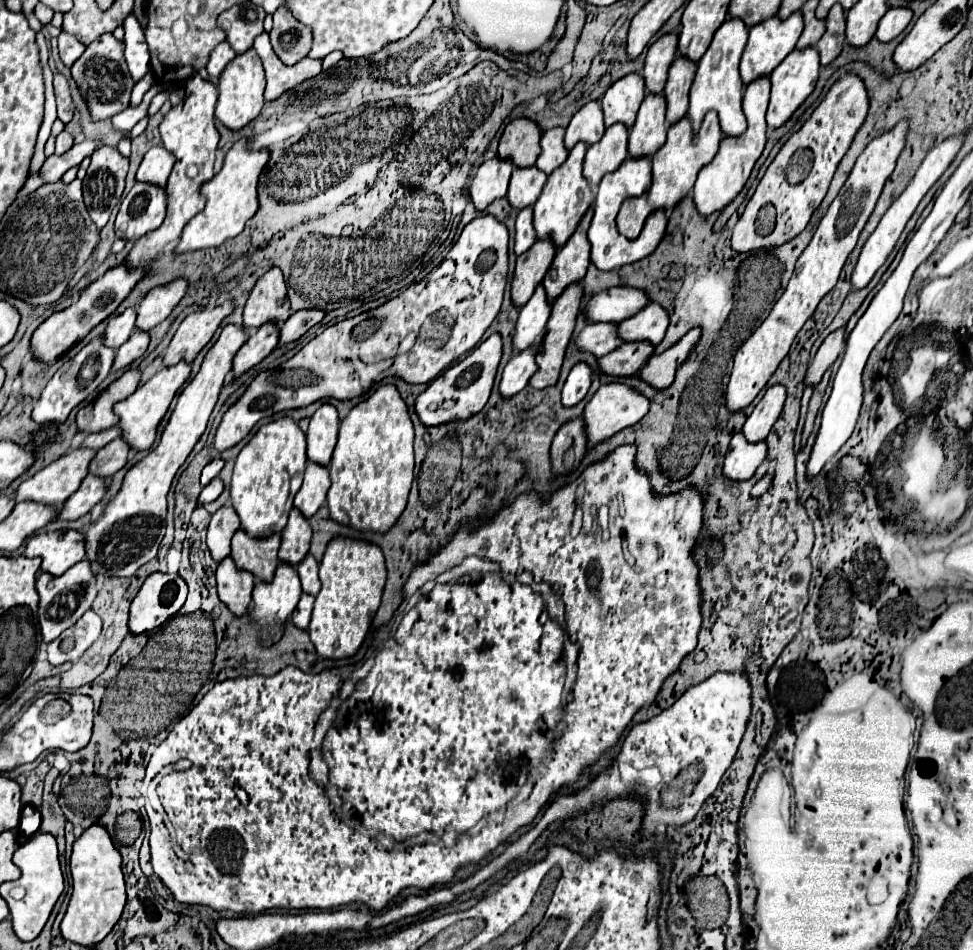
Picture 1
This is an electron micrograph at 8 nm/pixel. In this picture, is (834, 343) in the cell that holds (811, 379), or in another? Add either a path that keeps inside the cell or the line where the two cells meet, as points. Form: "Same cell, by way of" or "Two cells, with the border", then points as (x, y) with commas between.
Same cell, by way of (822, 361)

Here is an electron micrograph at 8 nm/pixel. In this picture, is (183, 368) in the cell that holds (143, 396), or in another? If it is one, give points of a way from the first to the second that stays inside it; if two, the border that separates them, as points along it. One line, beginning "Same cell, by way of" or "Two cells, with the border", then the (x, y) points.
Same cell, by way of (172, 385)

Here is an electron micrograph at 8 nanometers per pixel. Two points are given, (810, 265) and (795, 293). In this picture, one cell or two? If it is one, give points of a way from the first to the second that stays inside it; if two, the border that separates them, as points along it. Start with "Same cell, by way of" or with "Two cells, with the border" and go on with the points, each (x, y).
Same cell, by way of (805, 281)

